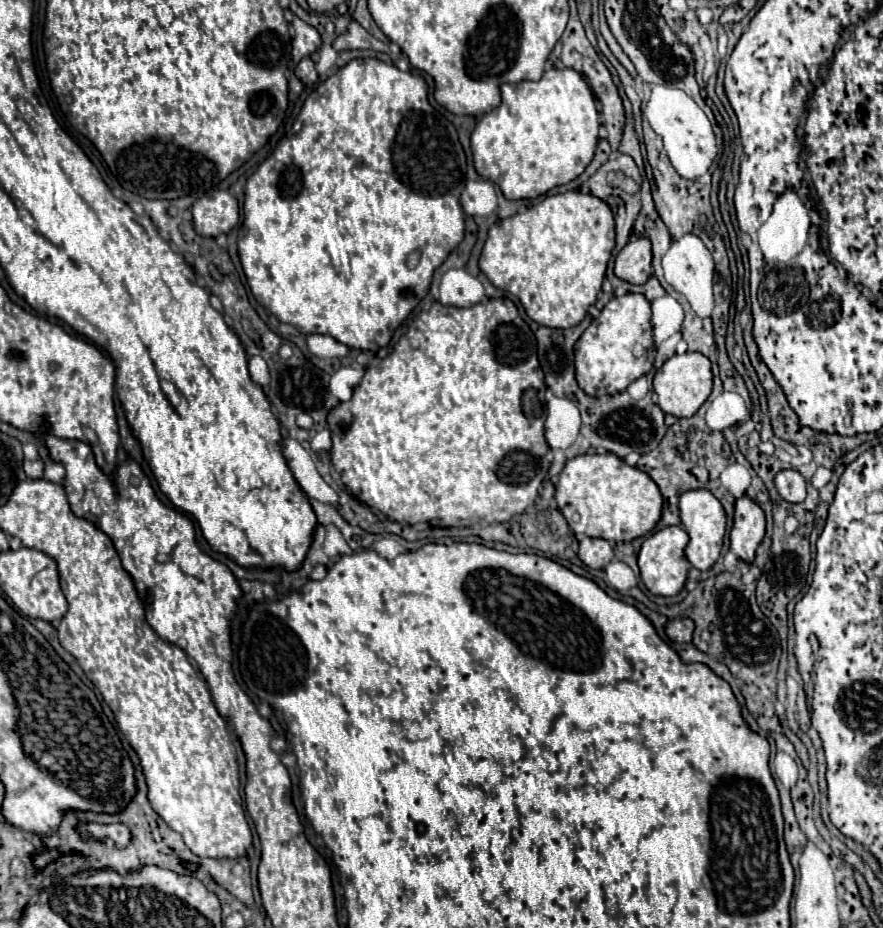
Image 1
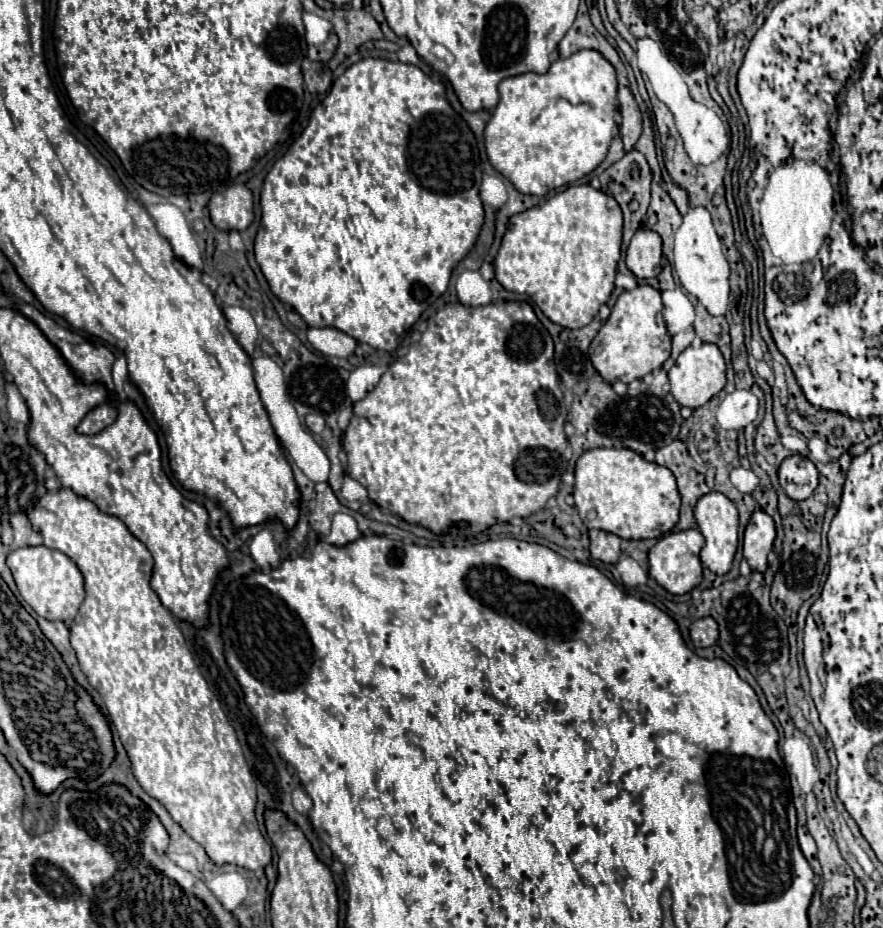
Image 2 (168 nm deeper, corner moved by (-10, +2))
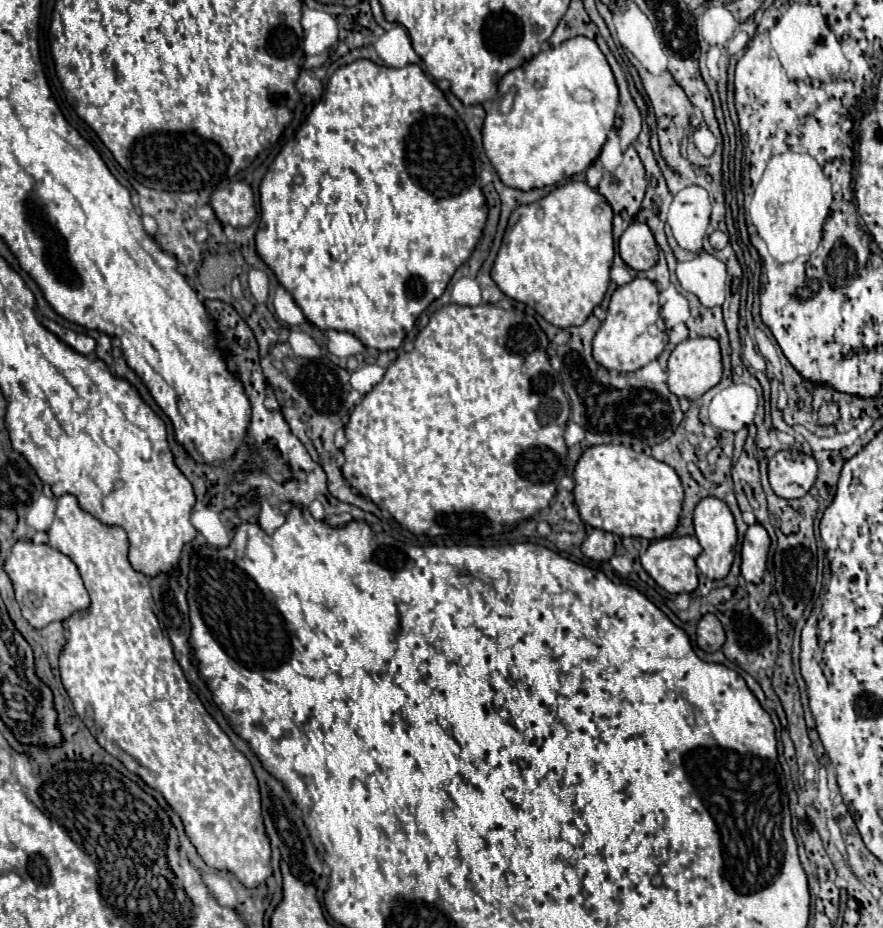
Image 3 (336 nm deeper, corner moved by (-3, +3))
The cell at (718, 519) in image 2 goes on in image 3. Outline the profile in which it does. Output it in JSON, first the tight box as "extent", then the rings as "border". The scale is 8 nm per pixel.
{"extent":[694,499,736,579],"border":[[[702,499],[696,509],[694,509],[694,529],[696,529],[696,537],[702,545],[702,553],[696,559],[698,569],[708,577],[708,579],[724,579],[730,571],[730,565],[734,561],[734,547],[736,547],[736,523],[734,517],[728,509],[728,505],[720,499]]]}

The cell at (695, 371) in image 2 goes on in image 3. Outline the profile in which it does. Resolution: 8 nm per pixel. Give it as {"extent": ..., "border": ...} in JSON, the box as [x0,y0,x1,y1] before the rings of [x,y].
{"extent":[668,337,722,401],"border":[[[696,337],[682,341],[668,359],[668,389],[676,397],[686,397],[690,401],[700,399],[708,389],[718,385],[722,379],[722,359],[720,359],[720,347],[716,339],[710,337]]]}

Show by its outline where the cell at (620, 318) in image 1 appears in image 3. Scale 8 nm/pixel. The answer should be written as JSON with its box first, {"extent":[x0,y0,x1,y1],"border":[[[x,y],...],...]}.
{"extent":[594,277,668,373],"border":[[[636,277],[630,283],[618,287],[610,299],[606,321],[600,325],[594,337],[594,359],[608,371],[632,373],[654,361],[666,347],[668,333],[664,319],[660,317],[658,289],[652,281]]]}

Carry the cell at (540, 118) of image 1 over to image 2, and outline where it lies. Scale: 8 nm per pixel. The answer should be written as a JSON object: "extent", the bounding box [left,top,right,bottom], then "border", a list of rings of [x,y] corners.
{"extent":[485,50,617,196],"border":[[[579,50],[569,58],[551,62],[545,74],[519,74],[499,84],[501,100],[485,126],[485,148],[491,166],[501,172],[521,194],[543,196],[549,190],[571,184],[595,170],[607,156],[617,112],[615,68],[597,50]]]}

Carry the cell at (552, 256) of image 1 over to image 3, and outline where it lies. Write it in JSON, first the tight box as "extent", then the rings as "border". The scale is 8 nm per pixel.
{"extent":[492,181,614,327],"border":[[[586,181],[556,187],[536,203],[520,205],[508,219],[500,251],[492,267],[498,289],[532,309],[554,327],[584,323],[604,299],[614,258],[612,207]]]}

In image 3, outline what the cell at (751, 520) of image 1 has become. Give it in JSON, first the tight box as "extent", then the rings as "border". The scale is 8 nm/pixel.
{"extent":[742,523,770,583],"border":[[[760,523],[748,527],[742,543],[742,575],[750,583],[760,583],[766,567],[770,537]]]}

